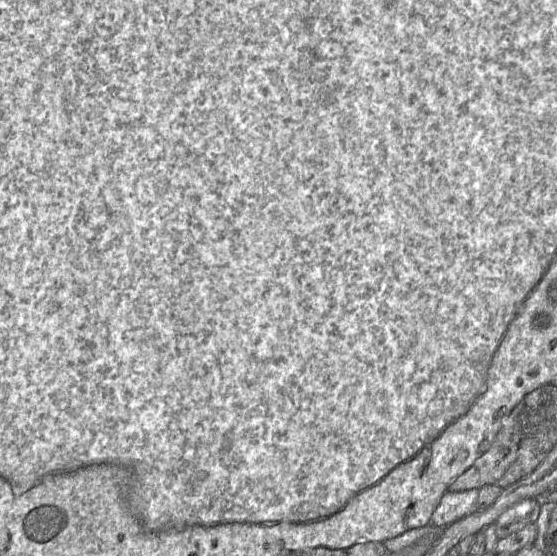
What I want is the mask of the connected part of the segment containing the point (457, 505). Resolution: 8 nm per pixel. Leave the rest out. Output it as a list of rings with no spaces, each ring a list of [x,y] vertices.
[[[479,489],[447,491],[435,508],[430,524],[446,527],[478,511]]]

